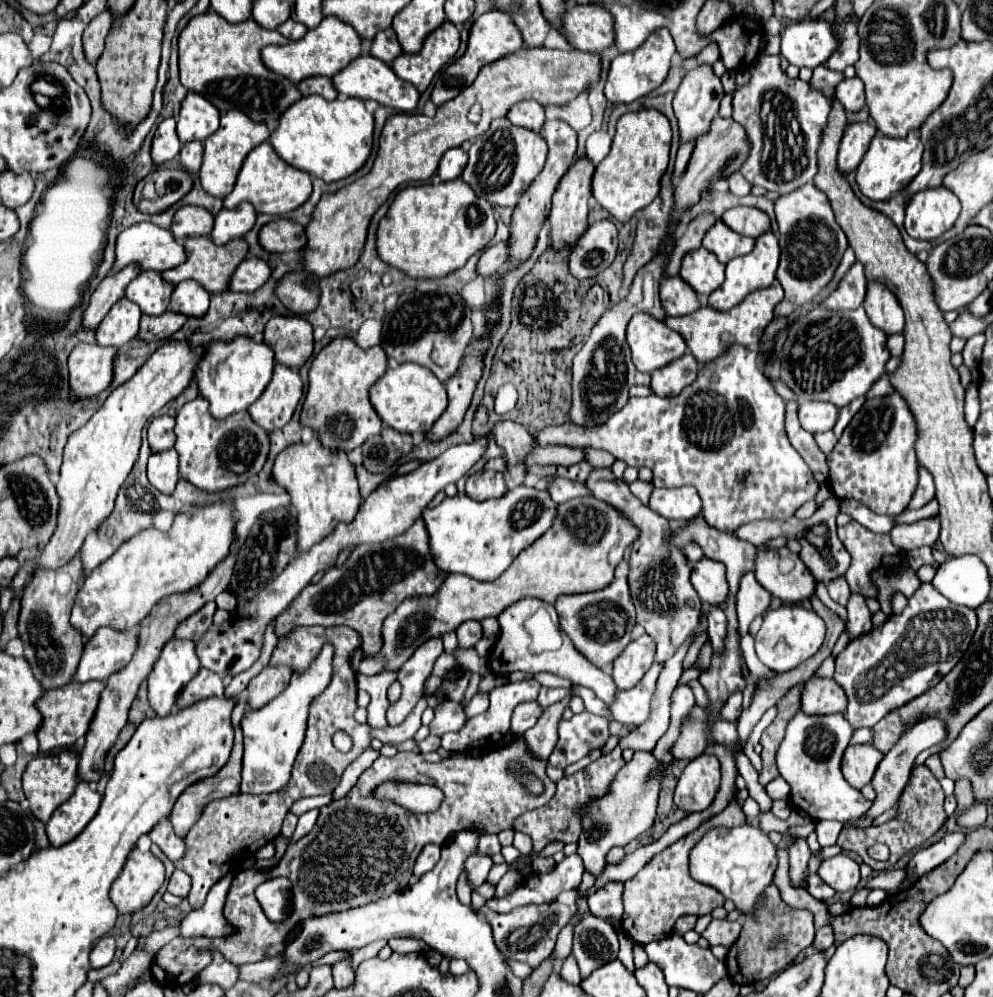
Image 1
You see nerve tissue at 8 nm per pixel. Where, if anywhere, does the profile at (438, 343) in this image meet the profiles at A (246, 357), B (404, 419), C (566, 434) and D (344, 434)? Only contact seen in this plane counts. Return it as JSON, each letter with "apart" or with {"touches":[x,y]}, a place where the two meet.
{"A":"apart","B":{"touches":[422,366]},"C":"apart","D":{"touches":[385,352]}}

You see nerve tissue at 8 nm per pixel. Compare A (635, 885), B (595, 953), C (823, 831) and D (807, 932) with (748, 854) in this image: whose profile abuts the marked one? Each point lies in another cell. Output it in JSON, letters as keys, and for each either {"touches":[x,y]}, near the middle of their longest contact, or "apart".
{"A":{"touches":[694,846]},"B":"apart","C":"apart","D":{"touches":[760,902]}}

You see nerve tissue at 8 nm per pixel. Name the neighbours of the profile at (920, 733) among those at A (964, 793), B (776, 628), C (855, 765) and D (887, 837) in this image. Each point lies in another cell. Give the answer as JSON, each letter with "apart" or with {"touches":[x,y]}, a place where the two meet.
{"A":"apart","B":"apart","C":{"touches":[876,768]},"D":{"touches":[904,787]}}

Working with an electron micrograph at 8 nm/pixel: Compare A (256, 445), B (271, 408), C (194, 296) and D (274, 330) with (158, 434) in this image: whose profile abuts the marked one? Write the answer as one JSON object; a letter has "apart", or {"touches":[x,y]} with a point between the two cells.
{"A":{"touches":[174,431]},"B":"apart","C":"apart","D":"apart"}

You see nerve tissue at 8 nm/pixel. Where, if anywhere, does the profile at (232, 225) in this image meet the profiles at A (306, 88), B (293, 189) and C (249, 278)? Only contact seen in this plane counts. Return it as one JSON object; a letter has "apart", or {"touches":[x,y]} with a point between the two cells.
{"A":"apart","B":{"touches":[240,203]},"C":"apart"}

